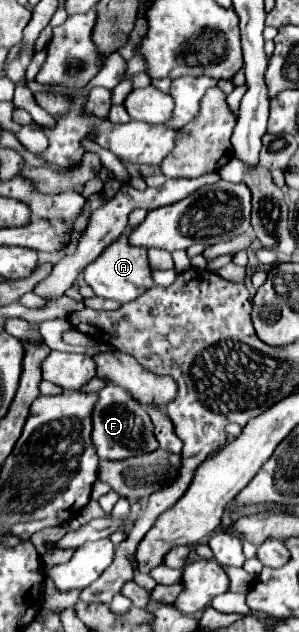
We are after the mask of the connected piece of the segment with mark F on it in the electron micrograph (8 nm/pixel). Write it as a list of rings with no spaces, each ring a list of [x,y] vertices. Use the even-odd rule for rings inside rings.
[[[107,384],[99,392],[99,400],[93,410],[93,444],[101,460],[123,460],[139,454],[149,454],[159,448],[159,442],[153,434],[153,422],[143,404],[119,384]]]

